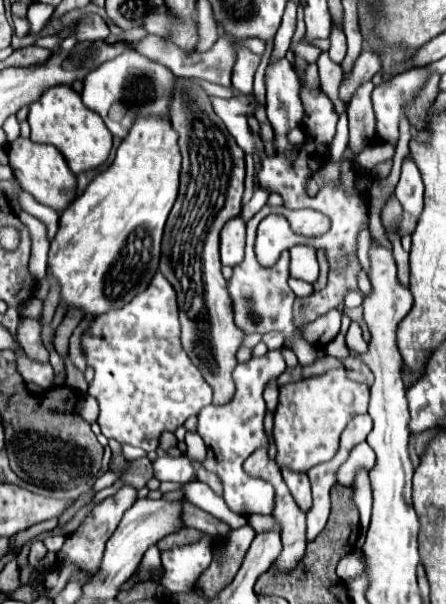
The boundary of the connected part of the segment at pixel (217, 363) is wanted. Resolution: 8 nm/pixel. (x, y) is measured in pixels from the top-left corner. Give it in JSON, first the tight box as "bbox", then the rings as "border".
{"bbox":[159,78,245,404],"border":[[[179,78],[179,96],[175,96],[175,108],[171,108],[171,124],[179,134],[179,150],[183,156],[183,164],[181,164],[179,196],[165,224],[159,270],[177,292],[183,350],[187,352],[191,362],[201,370],[203,378],[211,384],[215,392],[213,404],[227,404],[235,392],[231,372],[237,366],[235,354],[245,334],[239,332],[239,328],[235,328],[235,322],[231,320],[231,298],[227,296],[227,280],[221,274],[221,260],[219,260],[219,232],[229,218],[235,218],[241,212],[245,154],[235,144],[235,138],[227,132],[225,124],[215,116],[209,96],[197,84],[193,84],[193,80]]]}

